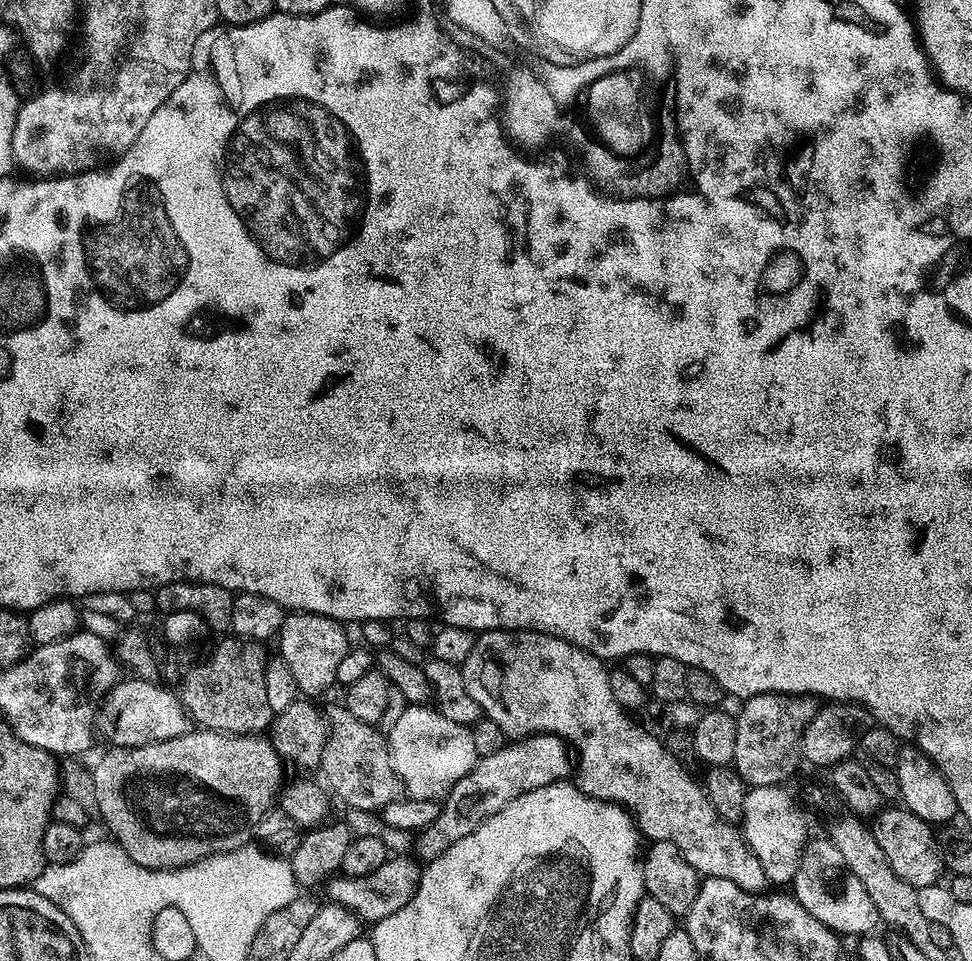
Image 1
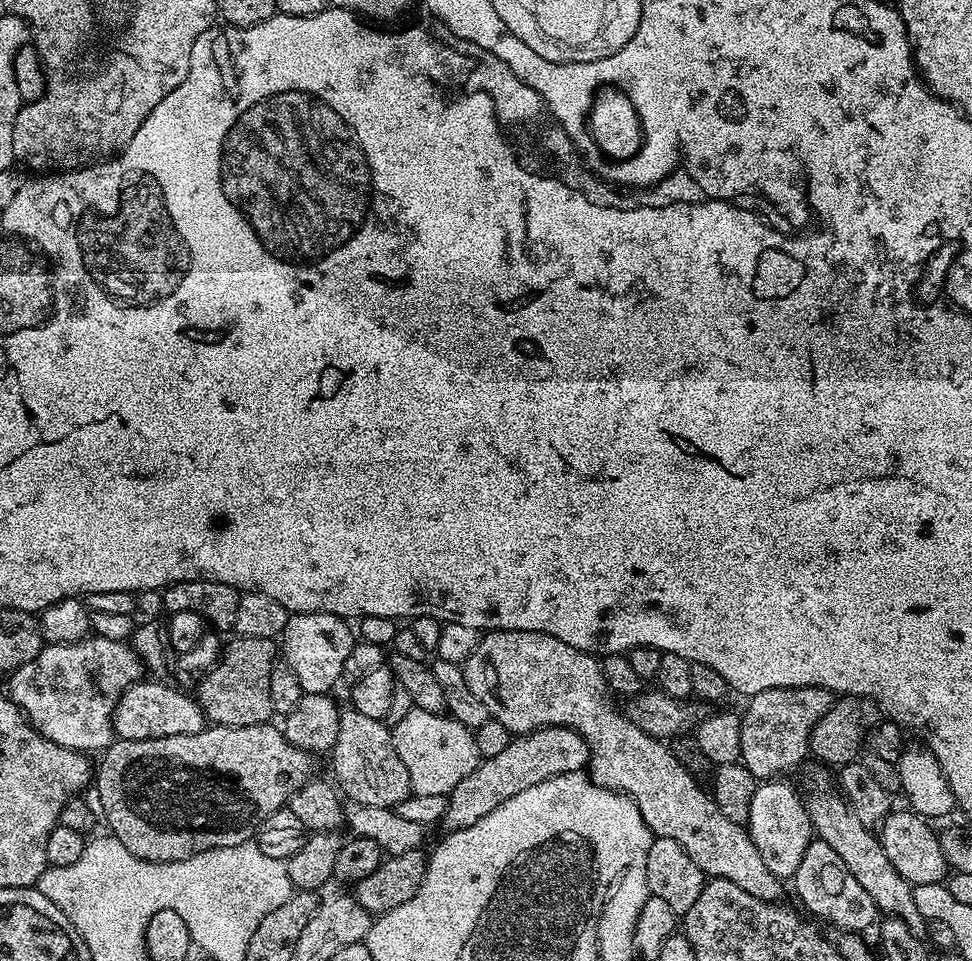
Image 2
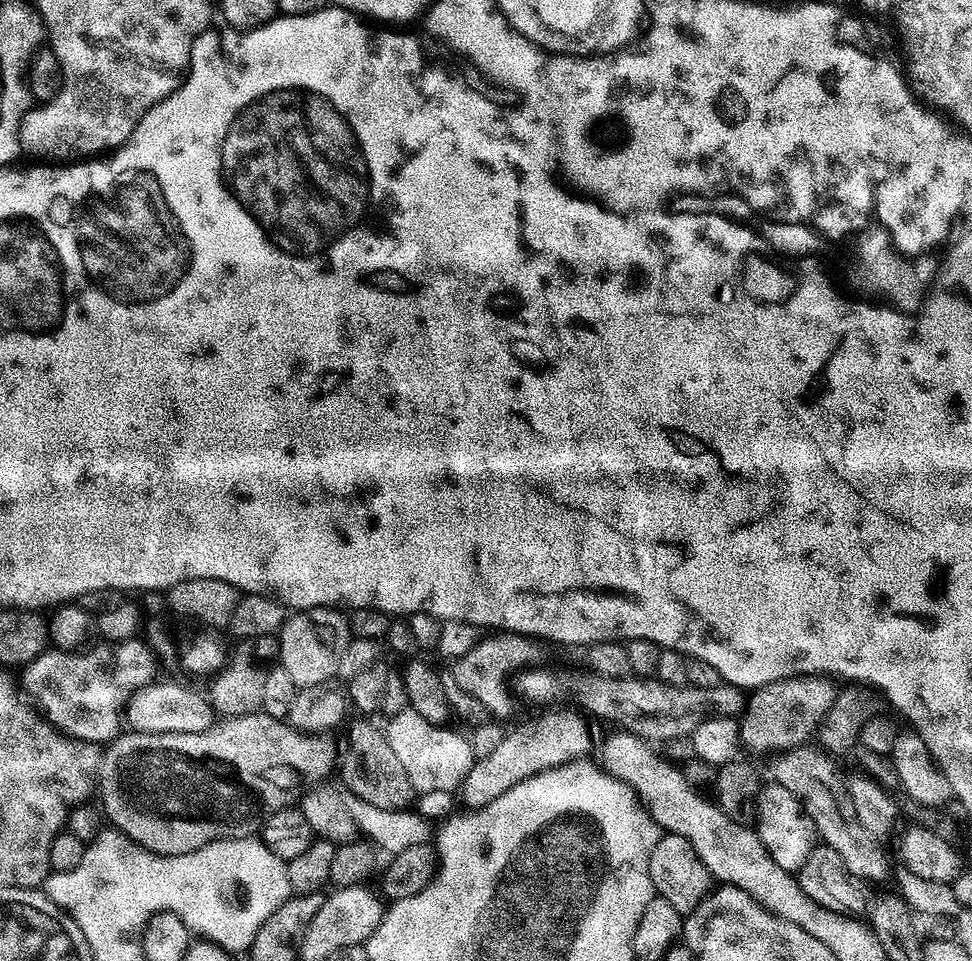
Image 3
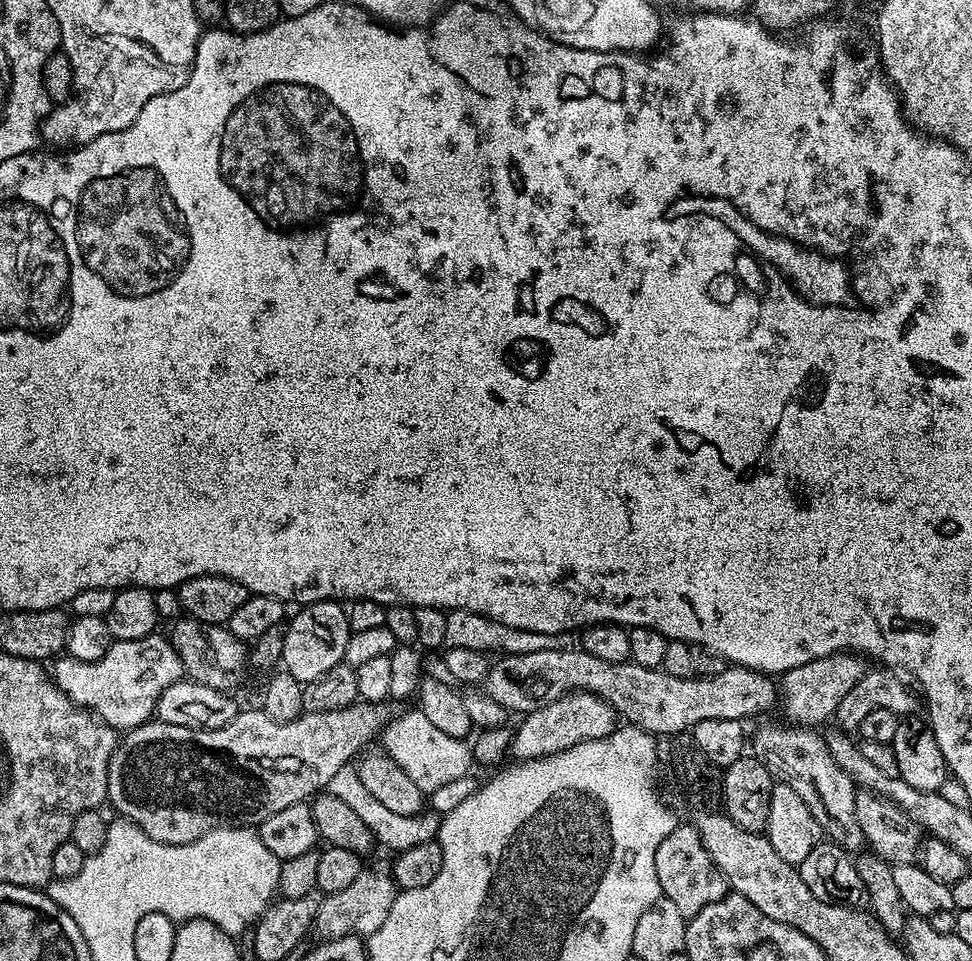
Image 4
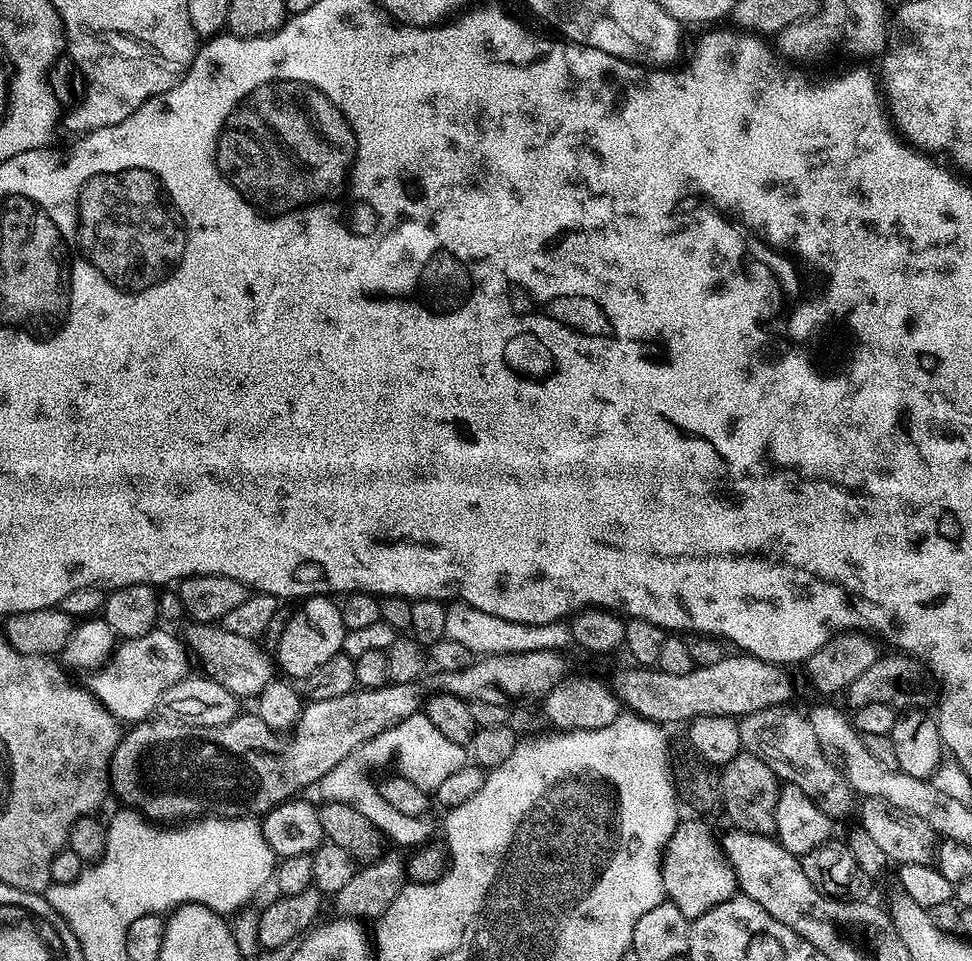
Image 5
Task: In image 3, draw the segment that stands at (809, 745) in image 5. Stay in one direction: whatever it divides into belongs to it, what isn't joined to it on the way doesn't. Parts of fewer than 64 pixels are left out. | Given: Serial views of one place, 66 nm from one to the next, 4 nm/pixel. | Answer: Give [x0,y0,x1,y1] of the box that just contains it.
[771,746,889,882]

